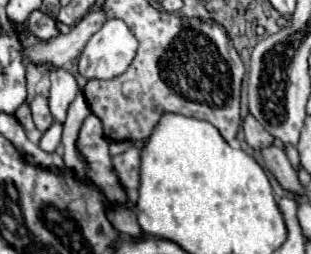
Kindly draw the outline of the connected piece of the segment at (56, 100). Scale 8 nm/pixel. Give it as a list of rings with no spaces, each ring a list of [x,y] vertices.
[[[52,69],[50,71],[50,81],[52,81],[50,111],[52,111],[52,115],[54,115],[56,121],[64,123],[68,105],[80,93],[80,87],[78,87],[74,75],[70,75],[66,69]]]

